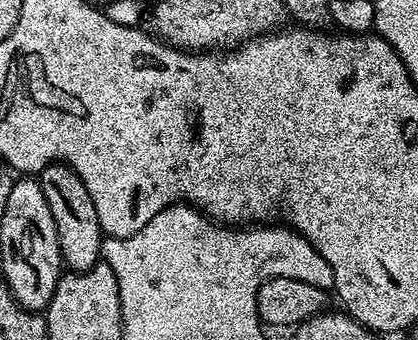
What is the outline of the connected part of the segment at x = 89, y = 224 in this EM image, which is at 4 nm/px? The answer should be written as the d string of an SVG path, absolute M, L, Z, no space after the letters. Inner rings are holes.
M65 164L45 166L40 181L44 200L48 200L48 208L52 211L52 220L56 224L56 236L60 240L65 269L70 272L91 270L102 257L104 235L98 223L96 208L92 205L92 196L88 196L88 188L84 188L74 170Z

